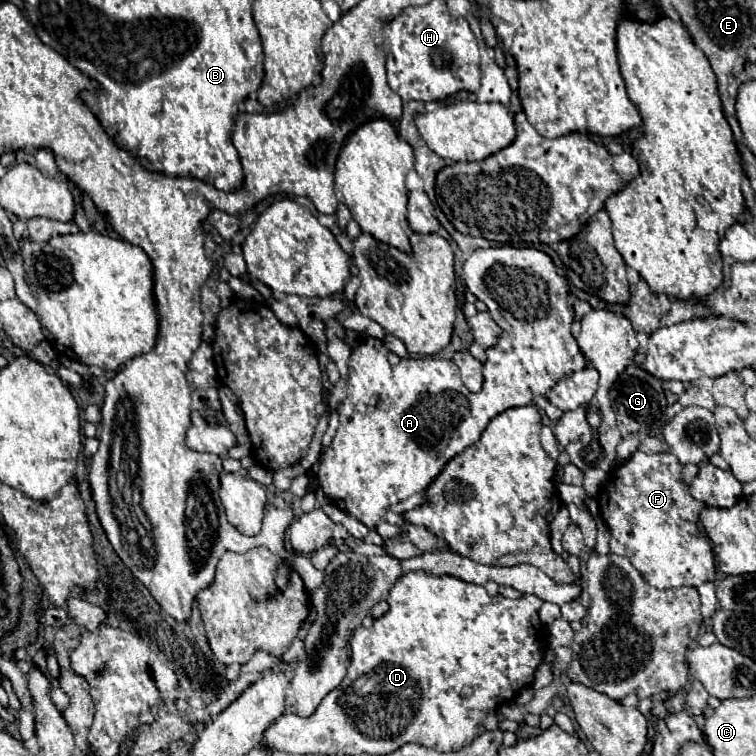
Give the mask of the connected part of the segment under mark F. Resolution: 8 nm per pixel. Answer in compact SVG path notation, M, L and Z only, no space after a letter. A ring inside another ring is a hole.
M635 451L631 459L615 471L613 481L597 497L601 515L611 533L611 553L627 557L631 565L643 575L643 579L657 589L671 589L681 585L697 587L705 581L717 579L711 543L705 535L697 533L699 511L705 505L689 495L689 489L687 489L687 483L683 481L681 471L683 471L683 465L671 453L663 451L663 453L647 455L643 451Z

